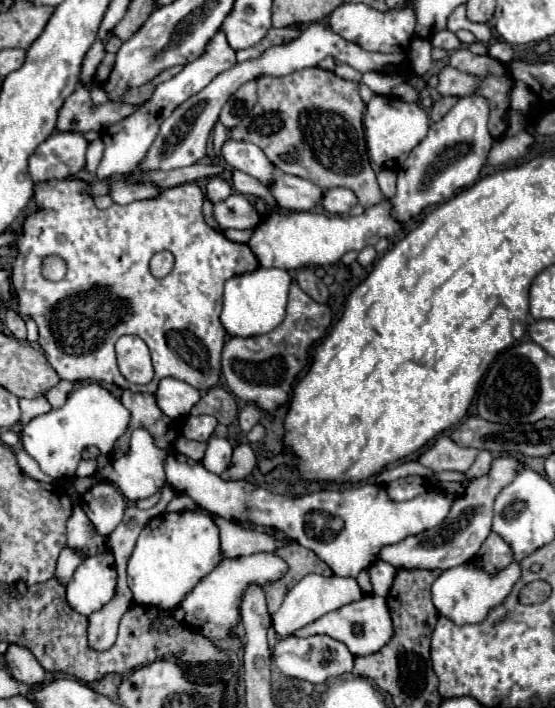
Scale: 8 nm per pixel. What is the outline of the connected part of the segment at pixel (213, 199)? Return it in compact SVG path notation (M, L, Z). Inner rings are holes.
M211 178L207 182L207 188L205 188L205 198L211 202L211 204L217 204L217 202L223 202L227 196L231 194L231 184L225 180L225 178Z

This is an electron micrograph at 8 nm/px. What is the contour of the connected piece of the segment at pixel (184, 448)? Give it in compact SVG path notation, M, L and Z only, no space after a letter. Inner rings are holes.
M179 436L175 442L173 442L173 448L189 458L195 458L195 460L201 460L203 458L203 452L207 448L205 442L195 442L195 440L185 440L183 436Z

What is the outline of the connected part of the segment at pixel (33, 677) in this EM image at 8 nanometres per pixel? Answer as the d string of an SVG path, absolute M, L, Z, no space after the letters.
M9 644L5 652L5 662L15 672L17 680L23 680L27 684L39 684L45 680L45 670L33 656L33 652L19 644Z

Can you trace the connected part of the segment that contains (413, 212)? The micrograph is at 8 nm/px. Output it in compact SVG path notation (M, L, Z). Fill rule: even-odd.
M463 96L447 116L431 124L427 136L413 148L411 156L405 160L397 176L397 192L389 200L391 216L403 224L423 212L427 206L437 206L447 202L457 194L457 190L477 182L481 168L485 166L487 152L493 146L491 134L487 130L487 100L481 96Z

